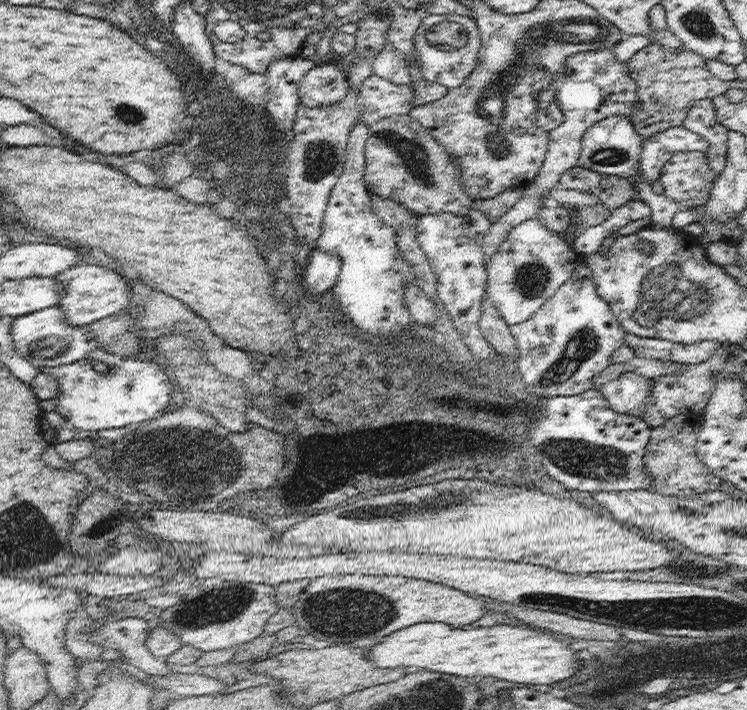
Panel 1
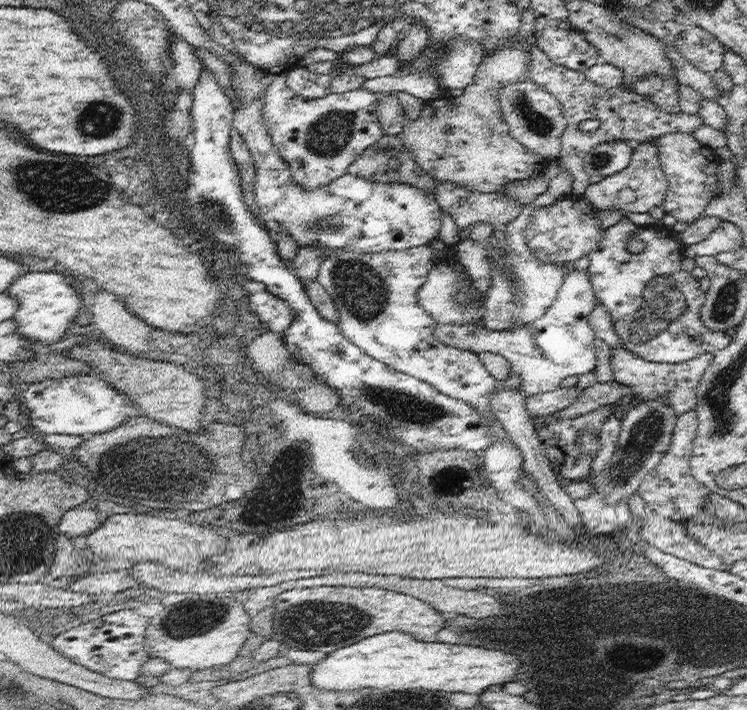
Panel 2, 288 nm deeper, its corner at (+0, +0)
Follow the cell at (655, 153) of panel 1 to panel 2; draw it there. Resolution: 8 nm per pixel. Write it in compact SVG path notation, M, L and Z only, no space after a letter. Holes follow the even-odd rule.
M645 140L639 144L633 144L631 162L627 168L603 178L597 184L587 184L583 198L589 200L589 204L595 210L621 210L625 214L631 214L631 212L647 214L647 210L651 210L653 206L663 204L665 194L667 194L667 180L659 164L657 144L653 144L653 140Z

